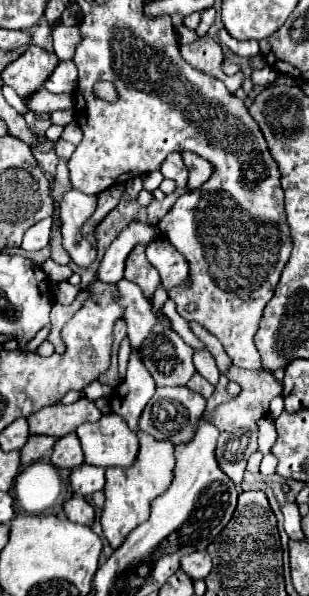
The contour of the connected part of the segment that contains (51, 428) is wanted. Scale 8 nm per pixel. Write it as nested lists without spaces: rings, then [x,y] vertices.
[[[80,398],[74,404],[52,404],[28,416],[30,434],[46,434],[52,438],[62,438],[74,432],[84,422],[100,420],[102,412],[88,398]]]

